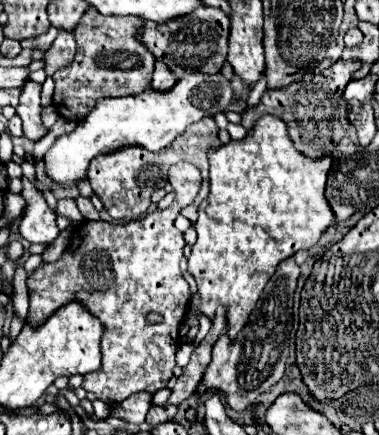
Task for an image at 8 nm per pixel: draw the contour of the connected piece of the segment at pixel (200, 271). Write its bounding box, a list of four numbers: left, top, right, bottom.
[188,114,334,338]

